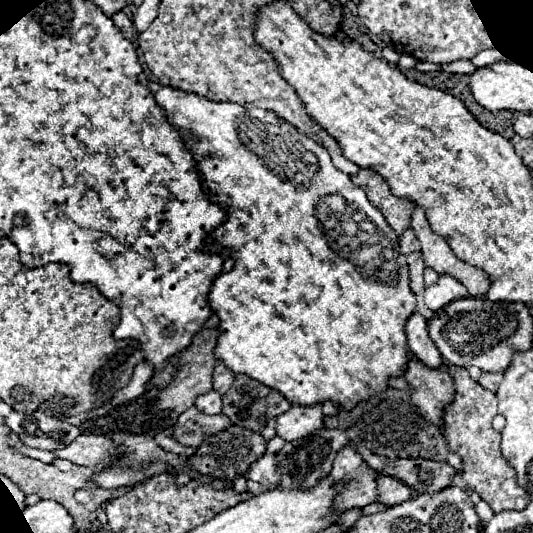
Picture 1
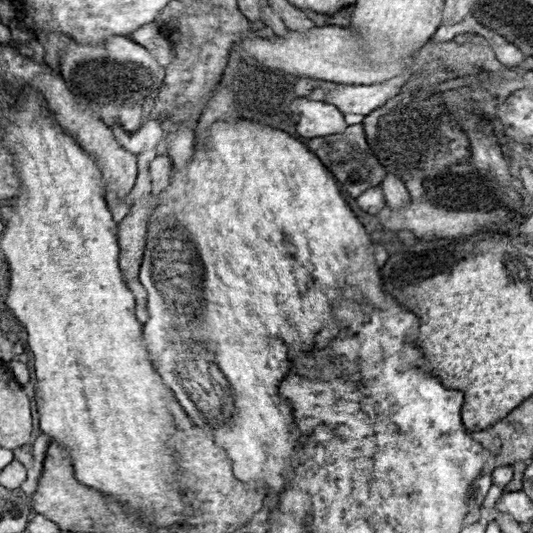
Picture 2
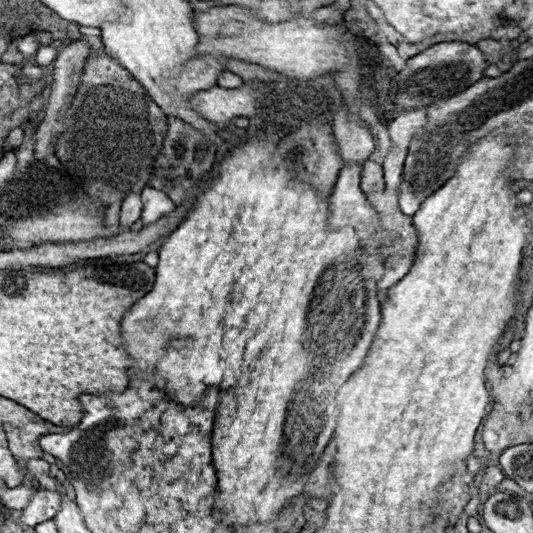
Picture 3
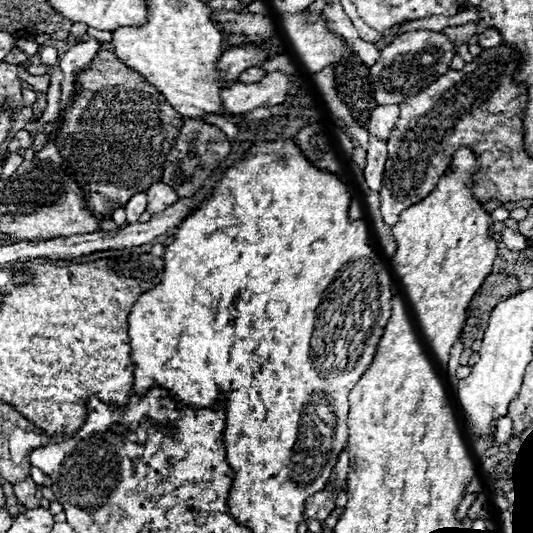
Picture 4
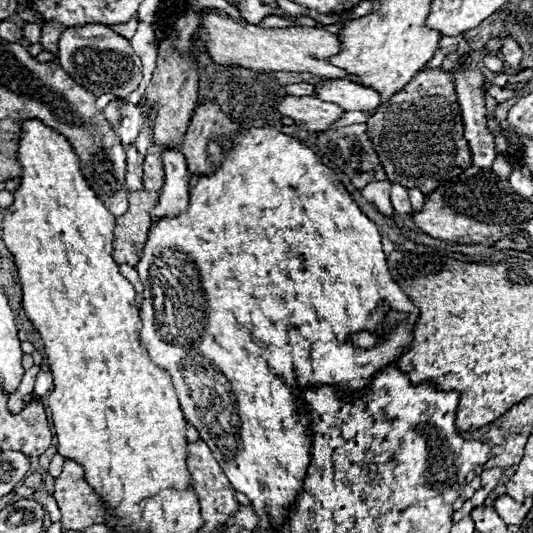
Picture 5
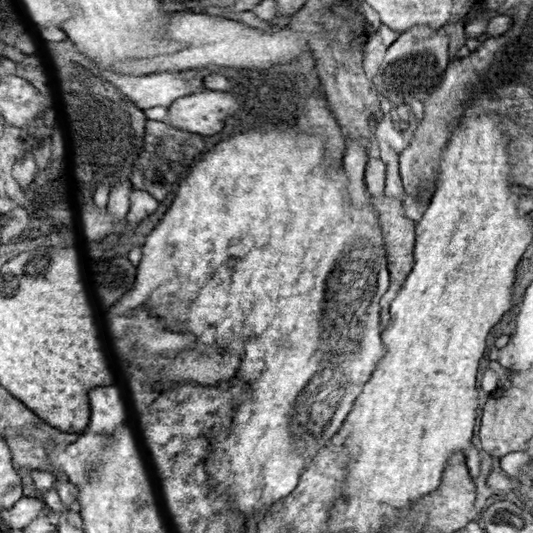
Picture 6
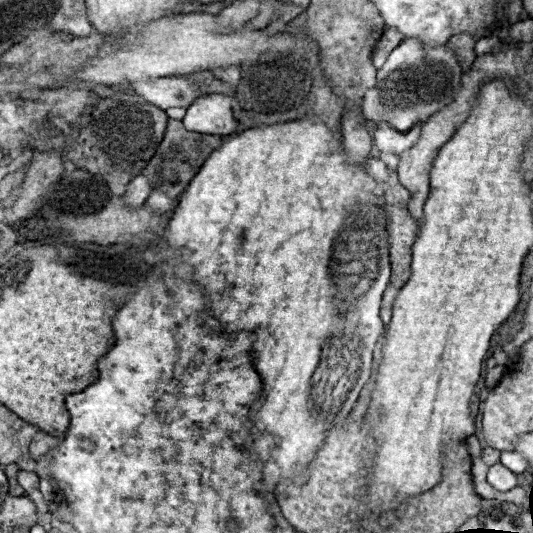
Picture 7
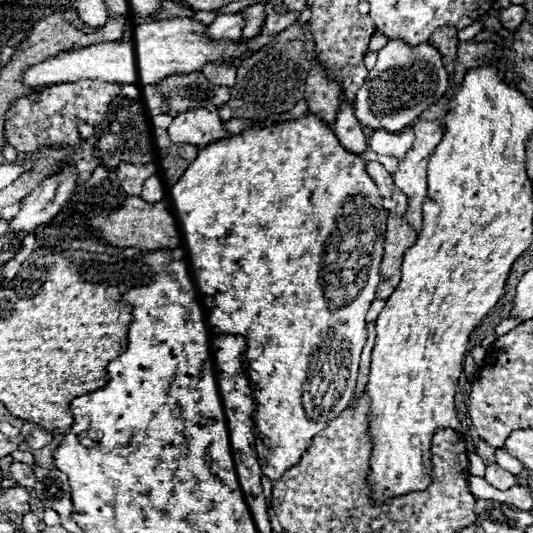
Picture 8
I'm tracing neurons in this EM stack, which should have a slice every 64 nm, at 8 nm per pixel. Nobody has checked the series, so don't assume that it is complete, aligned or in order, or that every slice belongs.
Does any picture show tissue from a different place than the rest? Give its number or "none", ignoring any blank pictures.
none

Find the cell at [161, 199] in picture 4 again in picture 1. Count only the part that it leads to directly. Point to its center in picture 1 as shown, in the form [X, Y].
[224, 376]

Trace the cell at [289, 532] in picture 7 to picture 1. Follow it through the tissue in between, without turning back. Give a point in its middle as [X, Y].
[123, 21]

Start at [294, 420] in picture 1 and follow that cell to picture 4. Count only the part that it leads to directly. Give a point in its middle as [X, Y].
[239, 99]

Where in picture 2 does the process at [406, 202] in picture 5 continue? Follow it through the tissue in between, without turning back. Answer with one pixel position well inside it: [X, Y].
[394, 192]

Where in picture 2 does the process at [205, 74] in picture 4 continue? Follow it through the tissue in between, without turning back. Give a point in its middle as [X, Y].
[398, 15]

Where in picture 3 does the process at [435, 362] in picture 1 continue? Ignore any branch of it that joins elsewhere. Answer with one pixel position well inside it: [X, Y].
[348, 207]

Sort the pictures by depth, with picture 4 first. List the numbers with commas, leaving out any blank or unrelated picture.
4, 3, 5, 6, 2, 7, 8, 1

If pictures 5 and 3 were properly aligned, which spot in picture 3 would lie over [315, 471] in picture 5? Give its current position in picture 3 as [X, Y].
[207, 468]

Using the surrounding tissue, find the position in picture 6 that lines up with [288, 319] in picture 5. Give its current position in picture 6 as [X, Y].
[245, 330]

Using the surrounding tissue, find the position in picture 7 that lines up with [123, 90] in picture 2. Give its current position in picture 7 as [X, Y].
[410, 89]

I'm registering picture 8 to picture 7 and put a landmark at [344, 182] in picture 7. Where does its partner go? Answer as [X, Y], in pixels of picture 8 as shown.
[339, 184]

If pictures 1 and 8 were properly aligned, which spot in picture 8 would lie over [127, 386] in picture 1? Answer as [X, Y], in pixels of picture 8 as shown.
[100, 249]

